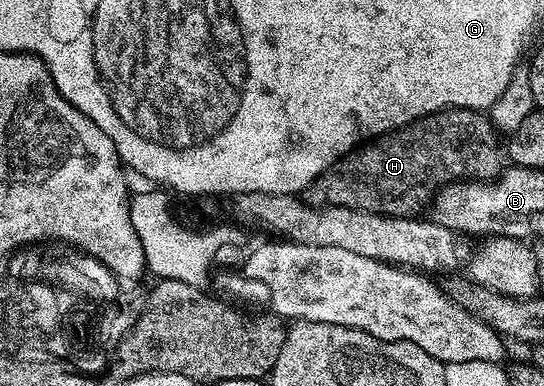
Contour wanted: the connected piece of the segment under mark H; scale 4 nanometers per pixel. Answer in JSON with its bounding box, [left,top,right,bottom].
[304,109,504,218]

